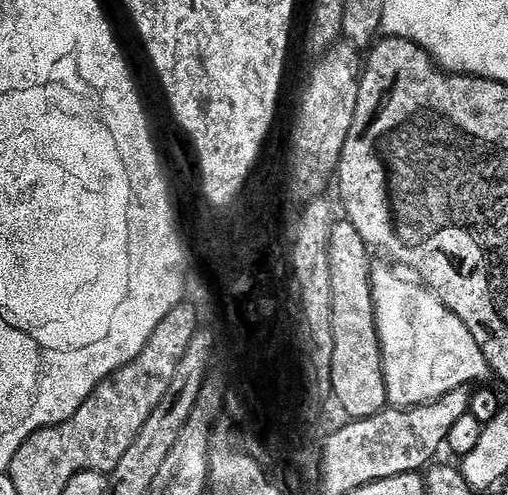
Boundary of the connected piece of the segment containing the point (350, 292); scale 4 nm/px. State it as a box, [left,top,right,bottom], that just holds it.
[328,220,387,420]

